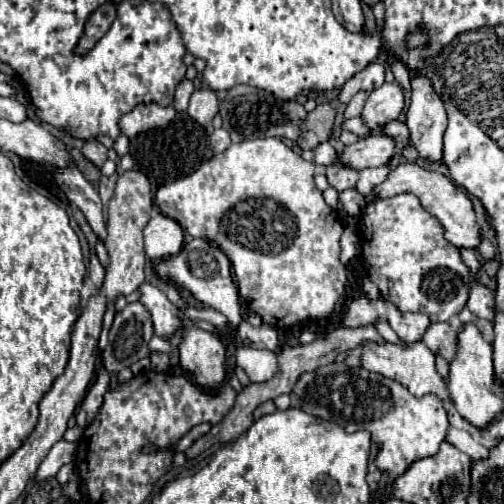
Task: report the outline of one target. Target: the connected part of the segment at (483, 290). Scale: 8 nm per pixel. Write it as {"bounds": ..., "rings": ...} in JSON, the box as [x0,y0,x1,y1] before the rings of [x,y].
{"bounds":[467,283,495,319],"rings":[[[477,283],[469,289],[469,299],[467,299],[467,307],[483,319],[493,319],[495,315],[495,299],[493,299],[493,291],[487,289],[485,285]]]}

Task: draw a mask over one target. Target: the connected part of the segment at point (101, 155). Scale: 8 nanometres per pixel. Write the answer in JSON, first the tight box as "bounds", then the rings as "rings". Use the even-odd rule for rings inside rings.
{"bounds":[81,139,107,167],"rings":[[[95,139],[85,141],[81,153],[85,155],[85,159],[89,159],[97,167],[103,167],[103,163],[107,161],[107,149],[99,141],[95,141]]]}

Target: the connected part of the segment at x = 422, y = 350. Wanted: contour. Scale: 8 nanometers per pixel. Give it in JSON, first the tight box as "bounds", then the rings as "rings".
{"bounds":[361,341,449,399],"rings":[[[365,341],[361,345],[361,367],[367,371],[379,373],[383,377],[389,377],[393,381],[399,381],[405,385],[415,397],[423,397],[427,393],[435,393],[441,399],[449,399],[445,381],[437,375],[433,353],[423,345],[423,343],[407,343],[407,345],[395,345],[395,343],[375,343],[375,341]]]}

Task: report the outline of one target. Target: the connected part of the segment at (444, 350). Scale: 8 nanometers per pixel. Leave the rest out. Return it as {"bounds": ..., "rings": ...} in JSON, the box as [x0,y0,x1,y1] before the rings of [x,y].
{"bounds":[421,323,455,361],"rings":[[[431,323],[421,339],[435,355],[445,357],[451,361],[455,355],[455,331],[449,327],[449,323]]]}

